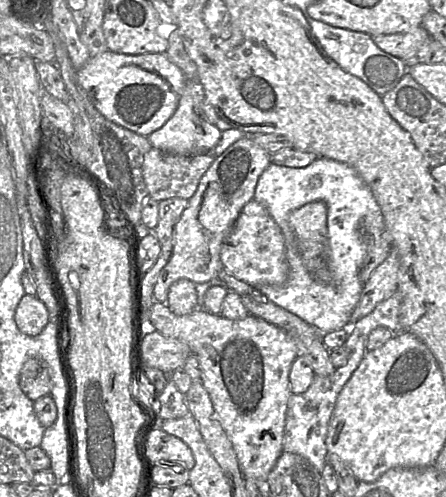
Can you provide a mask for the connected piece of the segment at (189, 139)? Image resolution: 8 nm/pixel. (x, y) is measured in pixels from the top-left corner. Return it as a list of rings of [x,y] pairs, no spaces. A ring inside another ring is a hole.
[[[187,80],[175,113],[160,129],[148,136],[151,145],[168,153],[185,156],[213,152],[220,141],[222,131],[208,121],[203,103],[204,94],[199,83]]]

